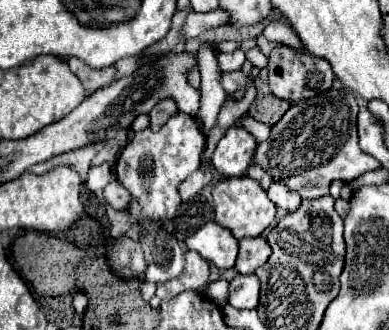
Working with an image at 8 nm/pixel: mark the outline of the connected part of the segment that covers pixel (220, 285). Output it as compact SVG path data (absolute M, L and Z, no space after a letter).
M218 280L209 284L207 297L217 305L225 305L229 293L229 282Z

